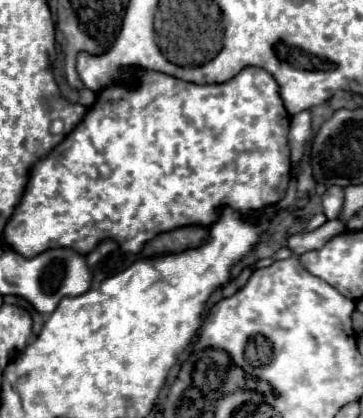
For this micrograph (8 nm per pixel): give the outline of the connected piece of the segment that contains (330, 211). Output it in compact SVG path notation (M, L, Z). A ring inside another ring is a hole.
M331 185L325 193L323 193L323 213L327 219L337 219L343 207L343 187L339 185Z

